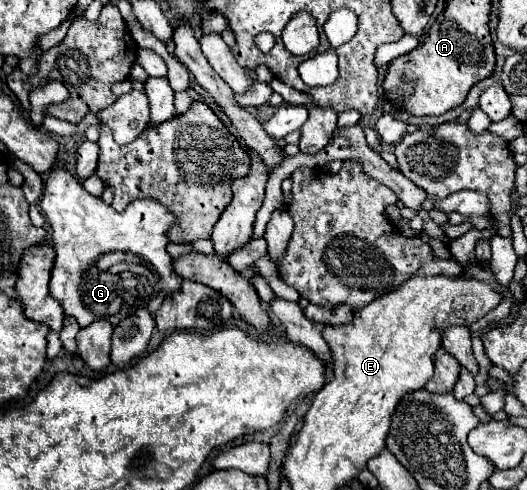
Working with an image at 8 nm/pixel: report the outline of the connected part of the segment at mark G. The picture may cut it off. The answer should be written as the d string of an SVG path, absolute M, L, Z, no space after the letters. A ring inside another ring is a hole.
M56 166L44 186L44 196L42 196L42 212L46 220L50 222L52 228L52 240L54 240L54 250L56 250L56 260L54 260L54 270L52 270L52 280L50 280L50 294L56 298L68 316L74 316L78 324L84 328L92 324L94 320L108 320L112 326L116 326L120 320L130 316L138 308L146 308L152 314L160 308L164 296L180 290L182 278L174 272L172 266L172 256L166 252L168 240L168 230L170 224L176 224L176 216L164 206L152 198L146 200L136 200L132 202L124 212L116 212L112 206L106 206L100 198L90 196L82 182L76 180L66 166ZM108 252L124 252L126 262L120 264L120 270L116 274L112 272L100 272L96 262L108 254Z

